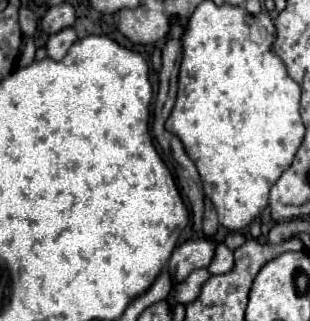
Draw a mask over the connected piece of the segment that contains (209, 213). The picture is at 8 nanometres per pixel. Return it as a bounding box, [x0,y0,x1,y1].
[202,198,219,237]

